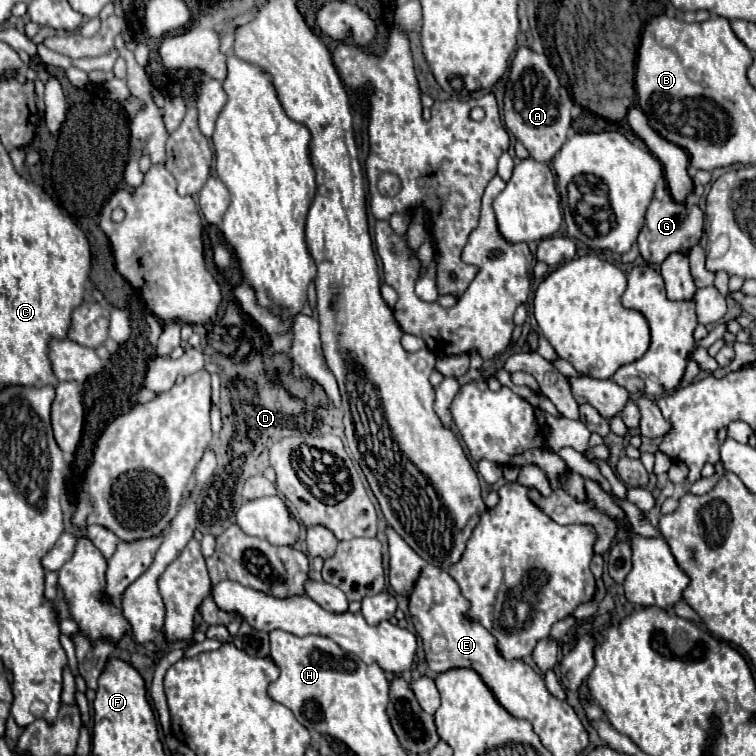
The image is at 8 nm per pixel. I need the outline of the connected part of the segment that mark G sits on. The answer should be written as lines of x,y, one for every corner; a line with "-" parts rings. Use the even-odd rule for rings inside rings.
652,200
646,212
646,226
638,236
638,248
642,258
650,266
654,266
654,264
662,264
674,252
688,254
690,248
698,244
698,240
702,238
702,232
704,232
704,212
700,210
700,206
684,204
684,202
676,204
674,200
670,202

